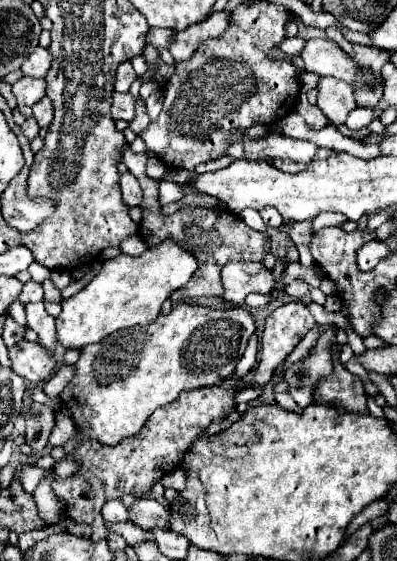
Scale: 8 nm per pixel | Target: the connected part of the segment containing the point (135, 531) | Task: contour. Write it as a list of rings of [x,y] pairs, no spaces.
[[[126,521],[126,523],[106,523],[106,527],[108,527],[110,533],[122,535],[128,545],[136,545],[136,543],[142,543],[142,541],[154,541],[154,535],[150,535],[150,531],[140,529],[132,521]]]

